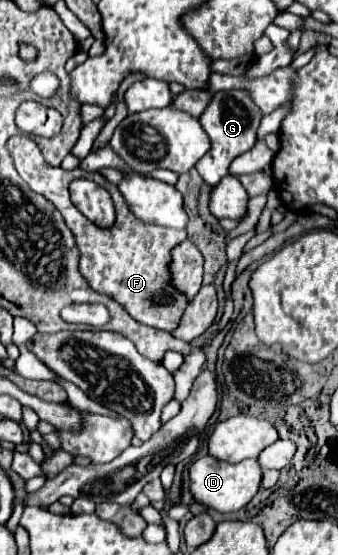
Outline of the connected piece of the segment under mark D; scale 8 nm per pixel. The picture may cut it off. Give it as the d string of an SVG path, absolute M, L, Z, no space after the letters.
M204 456L204 458L198 458L190 466L190 492L200 504L214 508L218 512L236 512L242 506L246 506L256 496L260 482L262 482L262 470L260 470L258 460L228 464L212 456Z

